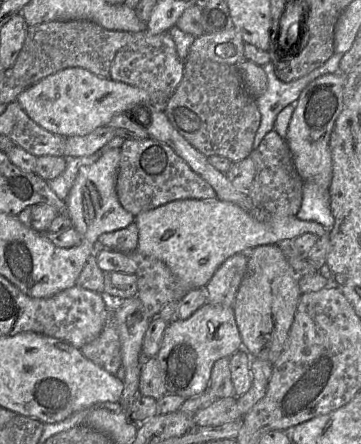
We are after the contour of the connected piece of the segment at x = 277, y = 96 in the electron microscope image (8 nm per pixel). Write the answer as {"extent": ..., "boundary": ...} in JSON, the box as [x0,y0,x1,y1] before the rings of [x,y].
{"extent":[253,53,343,149],"boundary":[[[334,53],[323,65],[314,69],[309,74],[291,82],[282,82],[275,74],[272,62],[262,66],[267,76],[267,90],[256,99],[261,115],[259,128],[256,132],[253,149],[256,149],[264,136],[273,131],[277,115],[289,104],[297,102],[302,90],[312,81],[329,73],[338,73],[343,54]]]}

